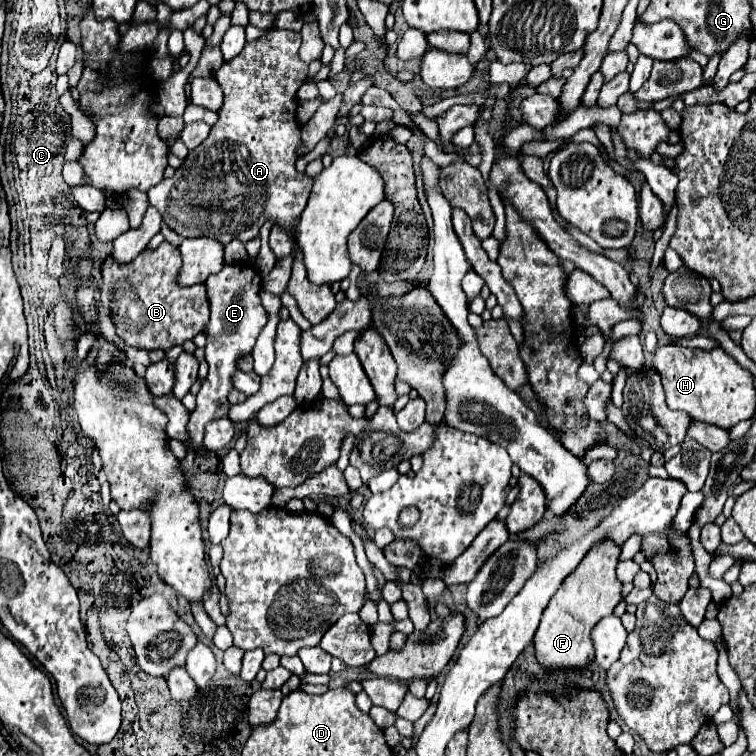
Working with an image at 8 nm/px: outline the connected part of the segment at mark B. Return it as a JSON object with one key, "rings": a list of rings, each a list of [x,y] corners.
{"rings":[[[161,242],[155,250],[145,248],[131,262],[117,262],[113,256],[105,258],[99,286],[101,304],[109,310],[117,336],[123,338],[127,346],[143,350],[167,350],[171,346],[193,340],[203,332],[209,316],[205,288],[203,284],[179,288],[179,284],[175,284],[179,268],[179,248],[171,246],[169,242]]]}

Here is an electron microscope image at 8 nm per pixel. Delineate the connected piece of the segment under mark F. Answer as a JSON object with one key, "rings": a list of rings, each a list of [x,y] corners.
{"rings":[[[595,544],[591,552],[581,560],[579,568],[567,576],[561,588],[551,598],[549,606],[541,616],[541,624],[535,632],[535,658],[547,670],[585,670],[595,660],[591,648],[591,630],[603,618],[613,614],[613,608],[621,600],[621,584],[615,576],[619,558],[615,544]]]}

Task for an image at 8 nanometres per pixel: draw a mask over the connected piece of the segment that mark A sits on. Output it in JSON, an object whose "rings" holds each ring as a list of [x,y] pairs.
{"rings":[[[273,28],[259,40],[247,42],[235,60],[217,70],[215,78],[225,94],[225,104],[219,110],[219,122],[211,128],[207,140],[189,152],[183,164],[175,170],[173,178],[163,178],[147,192],[149,204],[159,210],[163,222],[179,236],[207,236],[221,244],[235,238],[247,242],[259,234],[265,220],[281,224],[293,236],[295,220],[299,220],[299,212],[303,212],[313,186],[313,178],[295,170],[297,148],[301,146],[301,128],[295,120],[297,90],[307,78],[307,64],[297,56],[299,46],[299,32]]]}

